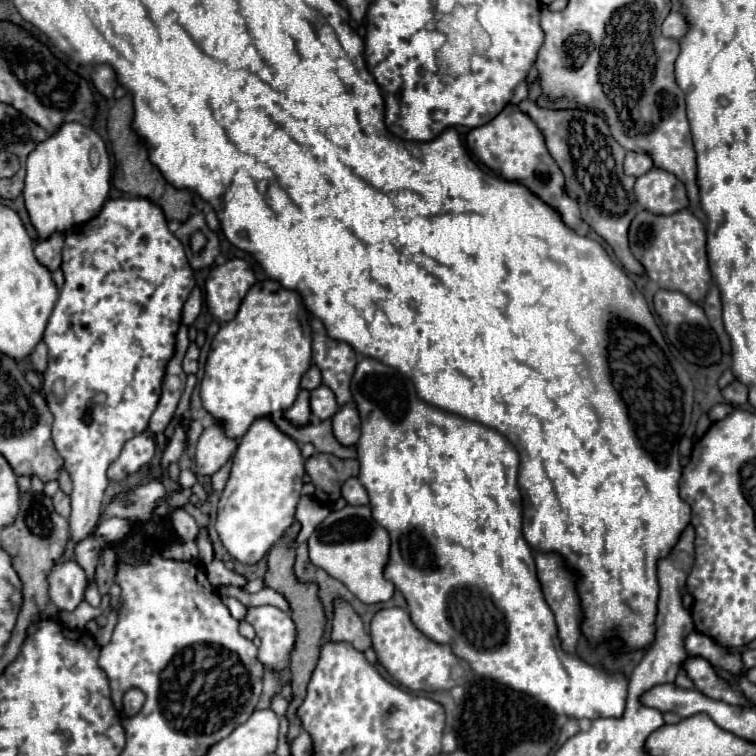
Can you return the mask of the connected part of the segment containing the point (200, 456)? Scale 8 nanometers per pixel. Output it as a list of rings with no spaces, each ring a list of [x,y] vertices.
[[[218,424],[208,426],[198,444],[196,444],[196,456],[194,456],[194,472],[196,476],[212,476],[218,472],[236,450],[236,442],[228,436],[222,436],[222,428]]]

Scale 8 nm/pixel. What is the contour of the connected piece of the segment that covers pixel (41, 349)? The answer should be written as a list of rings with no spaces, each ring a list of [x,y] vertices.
[[[40,342],[40,344],[36,346],[36,350],[34,350],[32,356],[30,356],[30,362],[32,362],[32,368],[34,368],[38,374],[42,374],[42,372],[46,370],[46,364],[48,364],[48,348],[46,348],[44,342]]]

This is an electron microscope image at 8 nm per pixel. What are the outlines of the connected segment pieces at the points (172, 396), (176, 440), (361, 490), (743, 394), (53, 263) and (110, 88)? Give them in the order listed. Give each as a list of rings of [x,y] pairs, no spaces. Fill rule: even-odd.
[[[166,384],[166,388],[162,390],[162,398],[160,398],[160,402],[150,418],[150,426],[148,426],[154,434],[162,434],[166,430],[166,426],[170,424],[170,420],[176,412],[180,394],[182,394],[182,388],[174,390],[174,388],[170,388],[170,384]]]
[[[182,416],[179,417],[175,426],[173,437],[168,443],[166,449],[163,451],[161,464],[164,469],[166,469],[171,463],[178,462],[179,458],[183,454],[185,433],[182,426],[179,424],[181,419]]]
[[[358,478],[346,480],[346,484],[342,486],[342,496],[346,498],[348,504],[354,504],[354,506],[364,506],[364,504],[368,504],[368,492],[366,492],[366,488],[358,482]]]
[[[734,380],[730,386],[726,386],[726,388],[722,390],[722,396],[724,396],[730,404],[744,404],[744,402],[748,402],[748,388],[746,388],[742,382]]]
[[[54,232],[52,236],[48,236],[46,240],[38,240],[34,246],[34,254],[36,258],[50,268],[52,272],[56,268],[60,268],[60,258],[62,258],[62,246],[64,246],[64,234],[62,232]]]
[[[100,64],[94,74],[92,74],[92,82],[96,86],[96,90],[106,98],[112,100],[114,96],[114,88],[116,88],[116,74],[108,64]]]

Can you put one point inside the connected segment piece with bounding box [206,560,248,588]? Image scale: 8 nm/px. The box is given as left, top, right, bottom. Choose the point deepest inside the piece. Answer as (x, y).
(217, 572)

